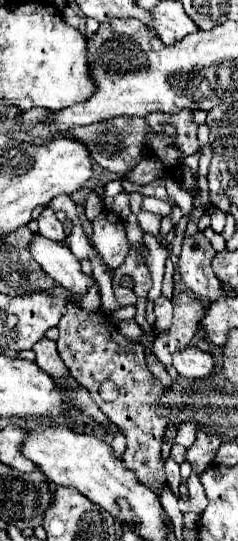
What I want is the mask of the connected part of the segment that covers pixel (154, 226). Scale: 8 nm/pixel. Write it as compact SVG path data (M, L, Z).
M141 210L141 212L137 214L137 218L139 218L139 224L141 224L141 228L143 228L145 232L149 232L149 234L153 234L153 236L157 236L157 234L159 234L161 218L159 218L157 214L149 214L149 212Z

